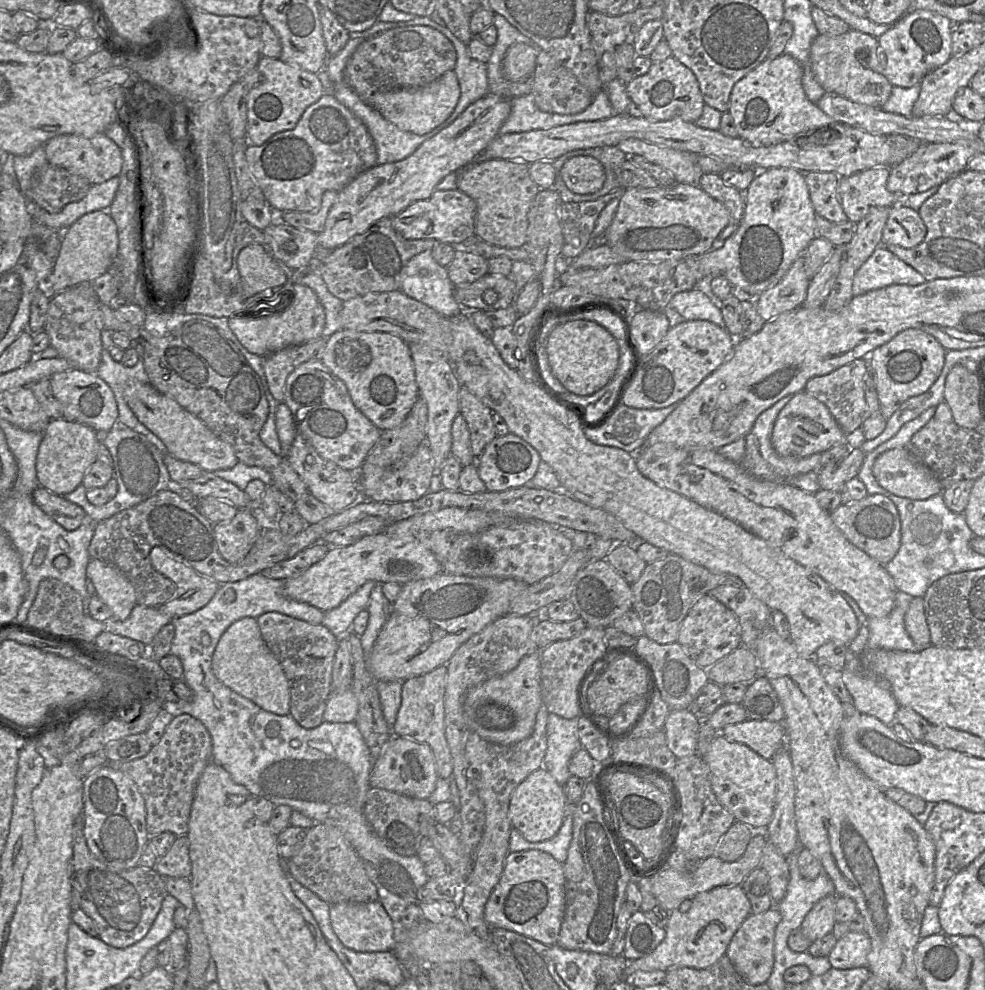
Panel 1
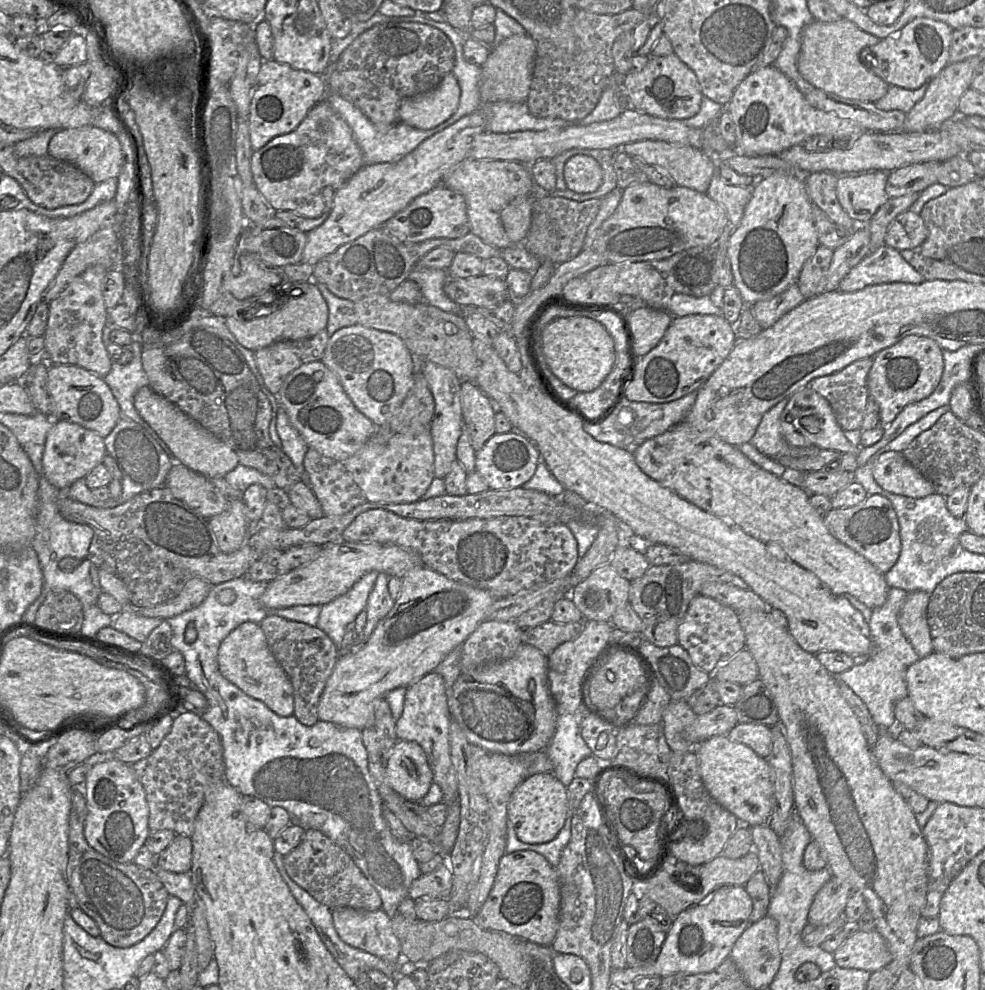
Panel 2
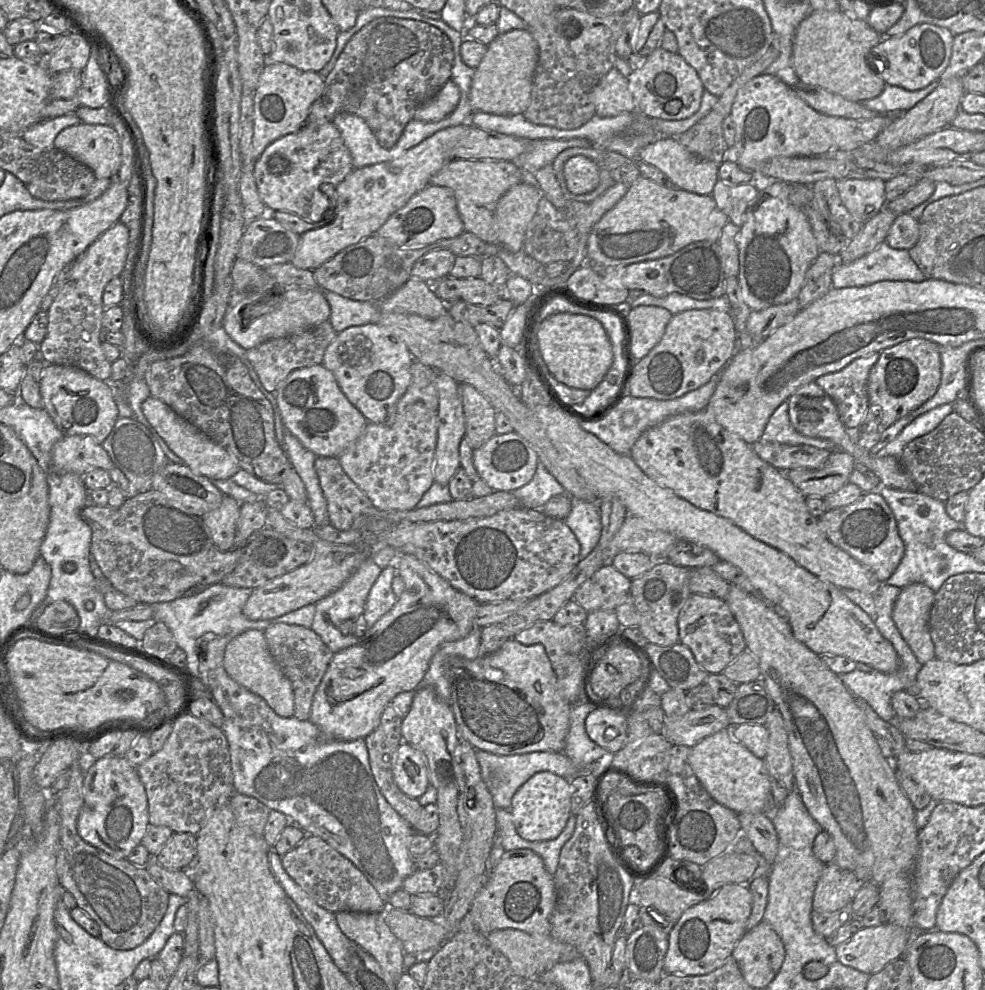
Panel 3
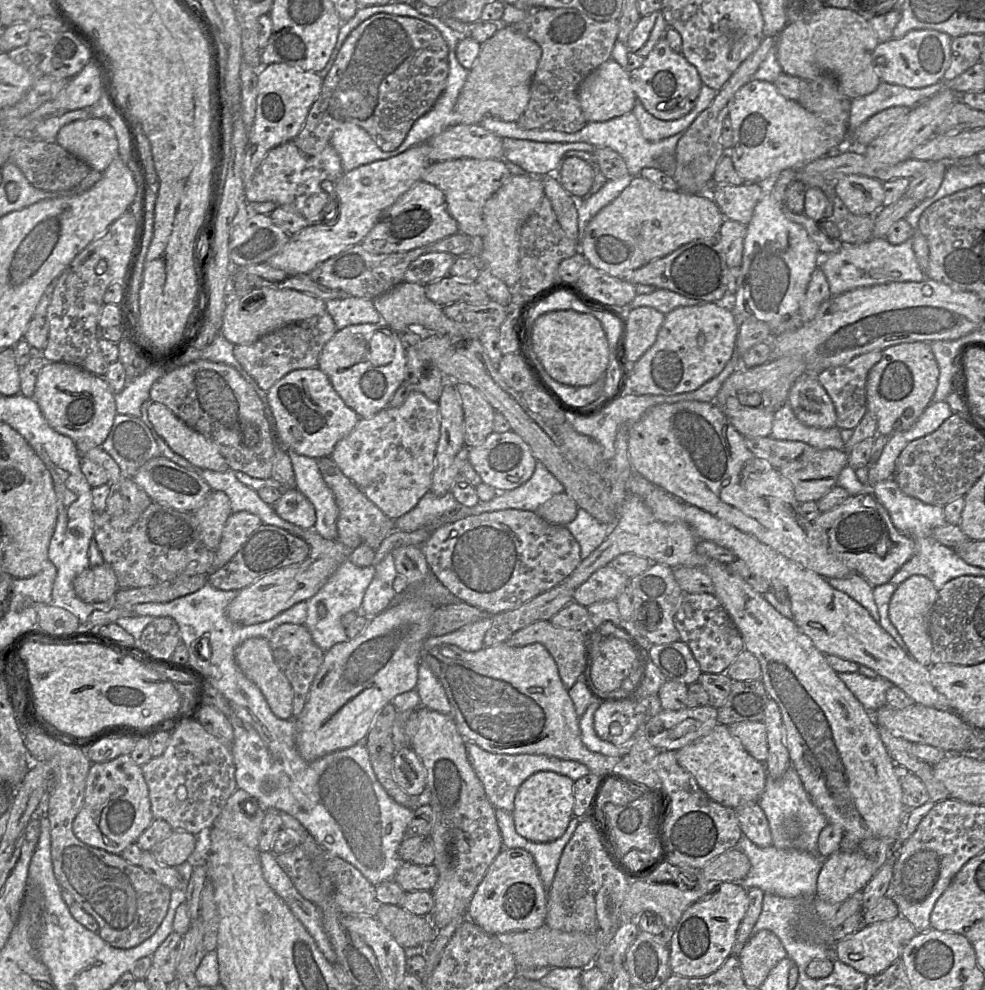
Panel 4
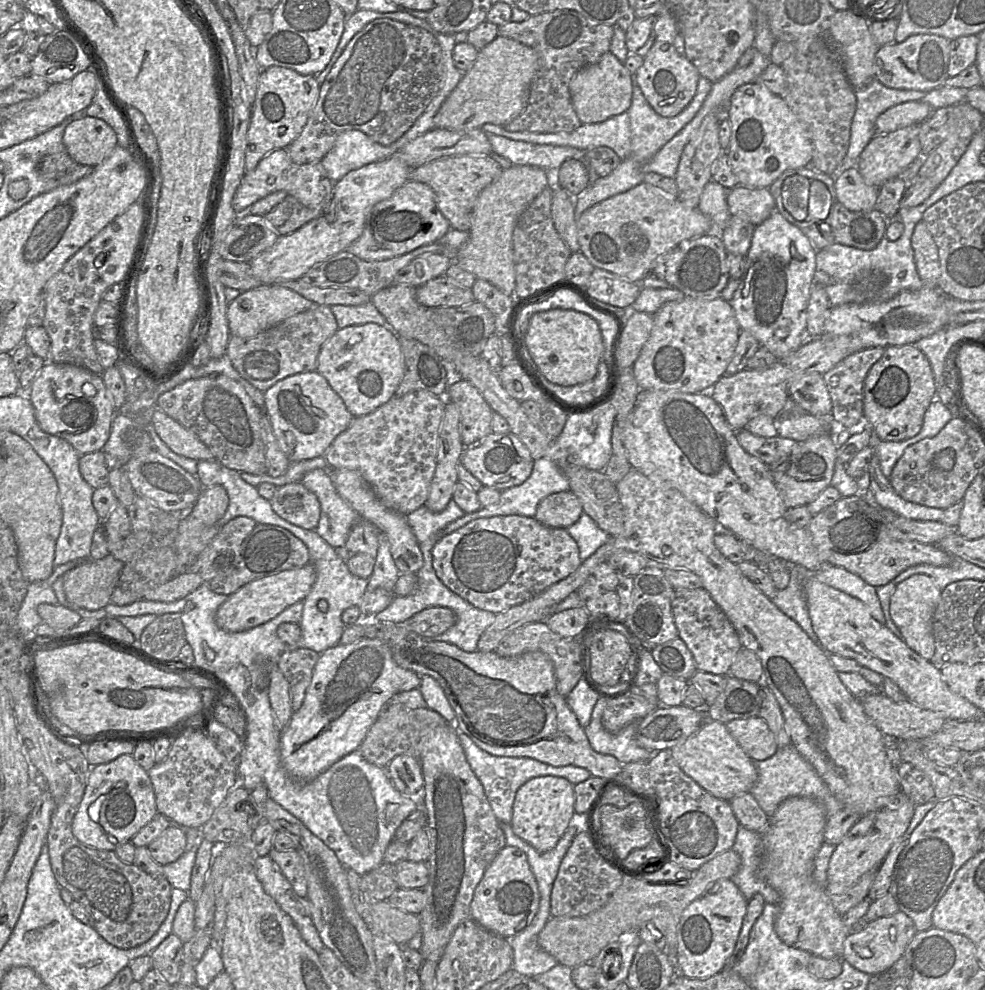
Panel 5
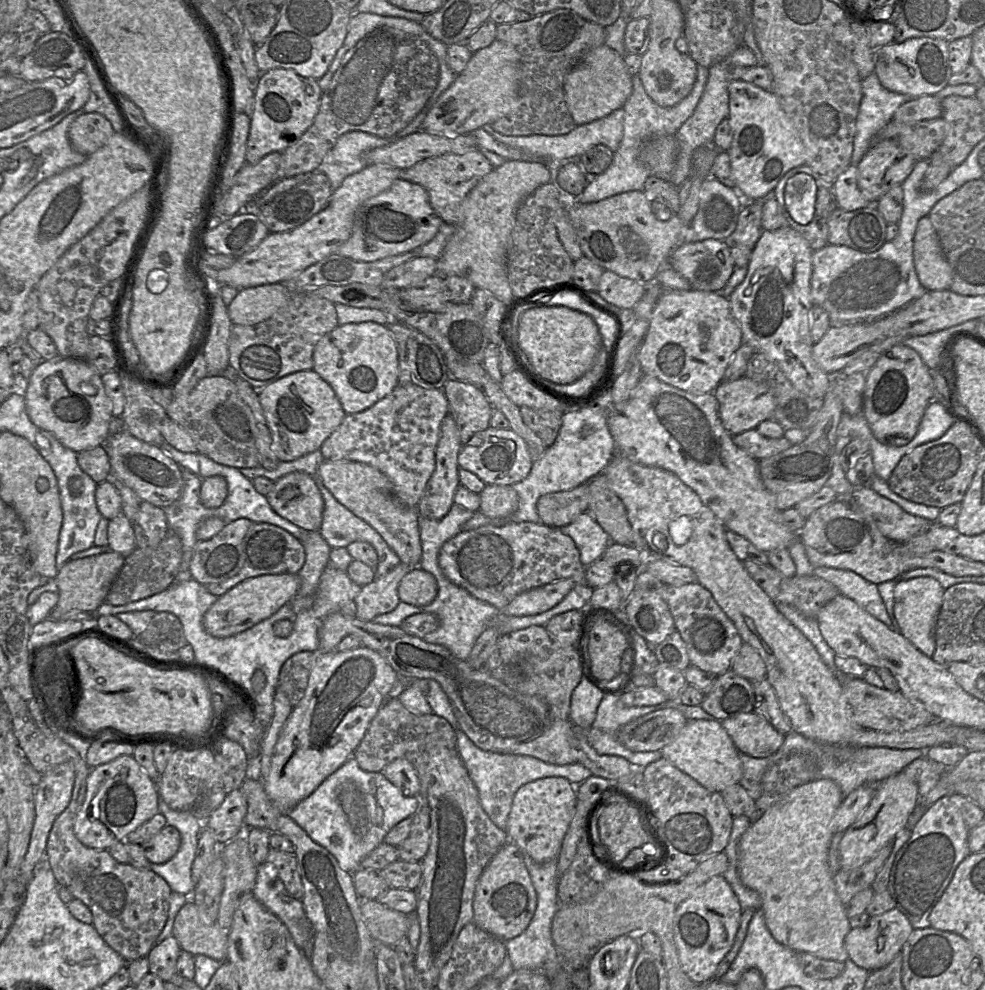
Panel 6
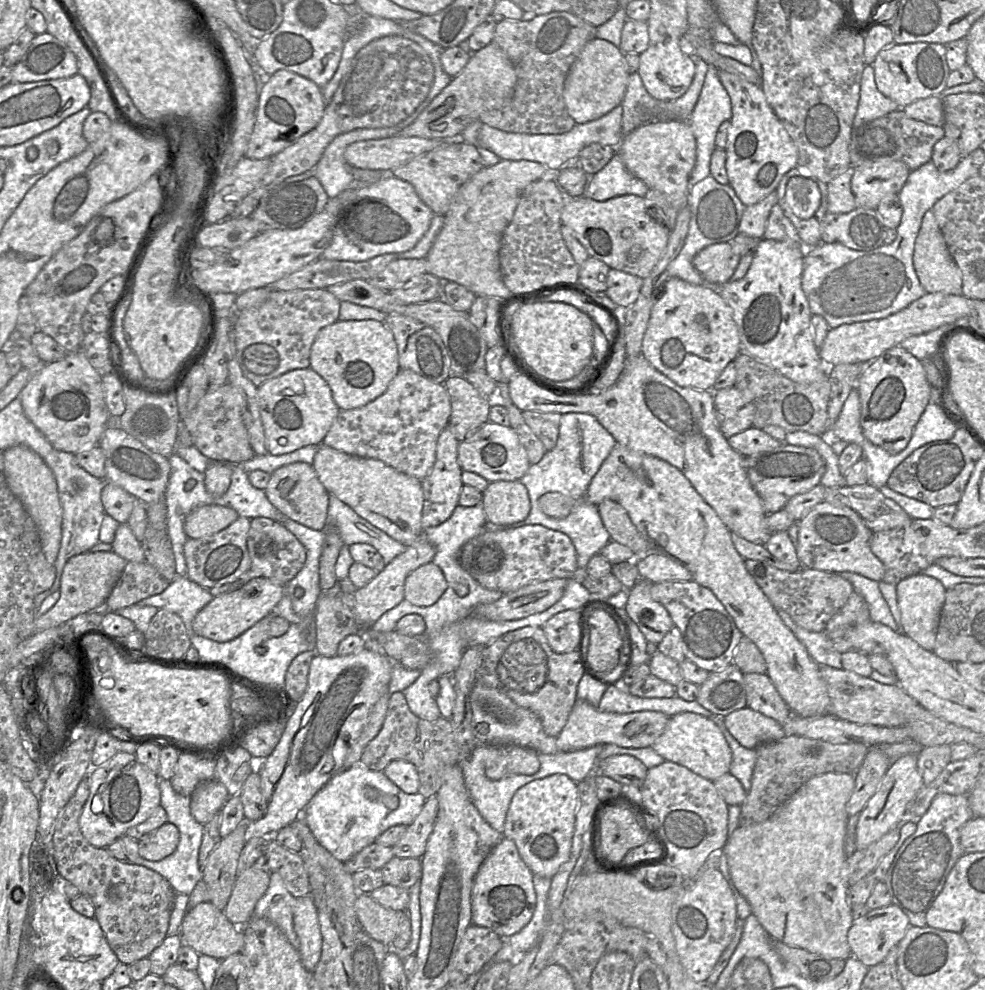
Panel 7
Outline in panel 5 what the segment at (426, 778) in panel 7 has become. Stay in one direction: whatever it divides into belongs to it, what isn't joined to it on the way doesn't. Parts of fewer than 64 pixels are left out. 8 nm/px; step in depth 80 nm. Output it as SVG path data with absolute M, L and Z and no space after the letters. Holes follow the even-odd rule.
M395 702L386 712L380 713L358 751L367 762L386 769L391 760L398 755L406 754L418 759L418 744L421 738L436 727L446 724L444 717L430 708L412 709Z

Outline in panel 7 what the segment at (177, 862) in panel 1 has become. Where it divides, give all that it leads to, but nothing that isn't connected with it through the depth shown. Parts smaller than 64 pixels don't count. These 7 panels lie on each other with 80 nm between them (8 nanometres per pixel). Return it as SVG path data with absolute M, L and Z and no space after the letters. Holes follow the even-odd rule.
M166 822L138 840L139 855L145 860L160 861L176 850L179 838L177 827Z

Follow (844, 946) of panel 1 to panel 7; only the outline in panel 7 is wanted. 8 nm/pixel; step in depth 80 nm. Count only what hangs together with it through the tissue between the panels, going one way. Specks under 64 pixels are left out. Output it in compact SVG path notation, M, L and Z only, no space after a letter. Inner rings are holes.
M890 904L879 909L869 910L862 918L853 921L848 931L847 941L851 956L868 968L882 962L889 951L897 946L910 927L908 917L897 906Z

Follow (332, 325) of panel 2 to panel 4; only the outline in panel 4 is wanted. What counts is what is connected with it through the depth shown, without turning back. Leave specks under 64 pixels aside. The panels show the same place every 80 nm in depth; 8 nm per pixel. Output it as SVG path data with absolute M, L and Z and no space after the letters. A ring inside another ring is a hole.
M349 296L325 303L326 311L332 316L337 330L354 324L383 322L373 299Z

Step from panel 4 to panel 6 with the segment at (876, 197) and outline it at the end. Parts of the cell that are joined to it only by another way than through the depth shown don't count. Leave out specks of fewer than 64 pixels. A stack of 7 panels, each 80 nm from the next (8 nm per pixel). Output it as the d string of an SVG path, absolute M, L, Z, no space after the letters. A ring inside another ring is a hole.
M849 165L833 183L837 206L845 211L857 210L872 204L857 185L856 166Z

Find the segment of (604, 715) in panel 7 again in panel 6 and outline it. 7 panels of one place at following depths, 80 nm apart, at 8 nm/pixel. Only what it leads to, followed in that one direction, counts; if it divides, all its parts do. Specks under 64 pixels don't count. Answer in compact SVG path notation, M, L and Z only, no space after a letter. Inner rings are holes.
M675 708L659 709L621 726L616 738L632 751L661 751L678 737L687 721Z

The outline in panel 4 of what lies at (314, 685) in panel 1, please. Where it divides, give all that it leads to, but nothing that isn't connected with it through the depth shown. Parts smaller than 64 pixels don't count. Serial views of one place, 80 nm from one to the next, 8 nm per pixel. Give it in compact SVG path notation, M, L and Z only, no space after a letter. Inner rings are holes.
M284 623L278 626L268 640L274 659L281 671L288 678L294 692L293 718L298 717L308 699L311 684L317 674L325 652L319 648L305 625Z

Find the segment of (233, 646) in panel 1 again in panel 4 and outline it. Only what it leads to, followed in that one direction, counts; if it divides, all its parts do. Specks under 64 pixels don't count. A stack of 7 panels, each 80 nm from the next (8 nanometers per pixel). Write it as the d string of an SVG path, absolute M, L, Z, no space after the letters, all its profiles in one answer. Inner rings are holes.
M254 637L241 643L234 652L243 674L260 689L274 715L293 718L293 688L276 663L267 639Z

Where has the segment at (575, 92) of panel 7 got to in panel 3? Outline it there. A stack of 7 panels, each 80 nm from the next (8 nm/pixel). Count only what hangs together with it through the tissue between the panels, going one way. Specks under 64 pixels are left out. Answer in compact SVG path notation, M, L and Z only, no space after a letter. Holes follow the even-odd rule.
M612 67L593 89L595 114L600 117L633 112L635 101L628 87L628 79Z

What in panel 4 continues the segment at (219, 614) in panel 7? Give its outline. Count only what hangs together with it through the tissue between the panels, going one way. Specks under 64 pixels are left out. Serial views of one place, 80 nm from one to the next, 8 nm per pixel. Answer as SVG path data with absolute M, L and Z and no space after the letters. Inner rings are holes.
M296 526L291 534L300 537L309 545L308 557L299 564L283 567L265 575L252 585L240 590L226 608L226 615L231 622L239 625L253 625L273 619L294 605L314 596L339 565L349 560L350 550L343 543L322 537L314 528L303 529Z

